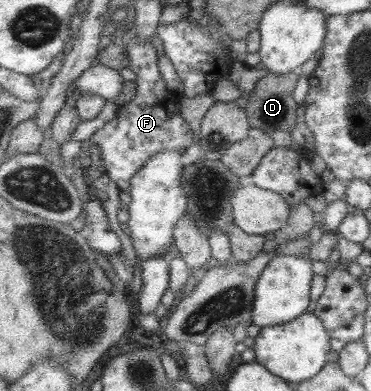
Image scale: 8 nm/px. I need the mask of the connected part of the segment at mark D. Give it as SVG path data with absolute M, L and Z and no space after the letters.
M299 71L283 75L270 72L257 82L255 90L247 94L249 104L245 108L253 128L259 128L270 135L275 130L287 130L288 132L295 130L295 126L297 126L297 106L299 104L295 102L293 92L295 92L299 75Z

